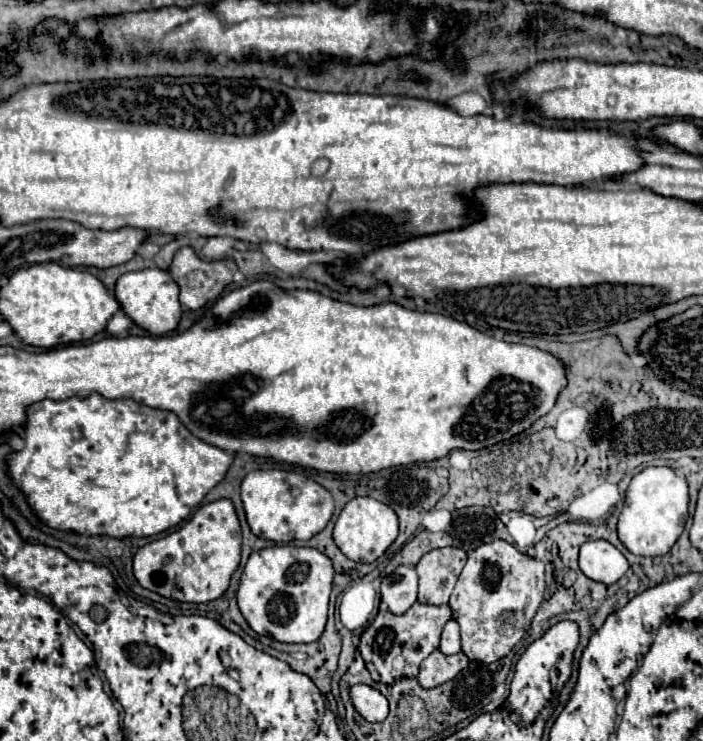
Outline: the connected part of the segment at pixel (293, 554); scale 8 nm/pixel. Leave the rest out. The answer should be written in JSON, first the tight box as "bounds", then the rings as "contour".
{"bounds":[237,546,333,644],"contour":[[[269,546],[253,552],[241,574],[237,604],[247,624],[261,636],[273,636],[287,644],[319,640],[327,622],[327,606],[333,582],[331,560],[315,548]]]}

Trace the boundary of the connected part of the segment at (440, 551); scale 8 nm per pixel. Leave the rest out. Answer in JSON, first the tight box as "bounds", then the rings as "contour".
{"bounds":[415,548,467,604],"contour":[[[437,548],[423,554],[415,566],[419,574],[419,602],[447,604],[465,560],[467,554],[459,548]]]}

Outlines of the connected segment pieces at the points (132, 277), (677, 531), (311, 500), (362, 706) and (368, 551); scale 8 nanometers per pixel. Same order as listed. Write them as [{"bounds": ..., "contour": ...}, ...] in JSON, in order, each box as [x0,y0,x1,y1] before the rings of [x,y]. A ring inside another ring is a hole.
[{"bounds":[115,268,181,336],"contour":[[[143,268],[137,272],[125,272],[115,286],[115,298],[119,300],[125,314],[143,330],[155,336],[163,336],[173,332],[181,320],[181,304],[179,304],[179,286],[167,270],[159,268]]]},{"bounds":[617,466,687,556],"contour":[[[649,466],[641,470],[629,484],[625,506],[619,514],[617,532],[623,546],[637,556],[663,556],[671,550],[685,528],[687,520],[687,482],[673,468],[667,466]]]},{"bounds":[241,470,333,544],"contour":[[[253,470],[241,482],[241,500],[251,532],[259,538],[287,544],[319,534],[333,514],[331,494],[315,480],[296,471]]]},{"bounds":[349,684,389,722],"contour":[[[355,684],[351,690],[349,690],[349,696],[351,696],[351,702],[355,706],[355,710],[369,722],[381,722],[387,718],[389,714],[389,704],[387,704],[387,698],[367,686],[367,684]]]},{"bounds":[333,498,399,564],"contour":[[[353,498],[345,504],[345,508],[341,510],[337,522],[335,522],[335,530],[333,530],[333,540],[337,544],[337,548],[353,562],[365,562],[371,564],[375,562],[397,538],[399,534],[399,526],[397,526],[397,516],[395,512],[375,500],[375,498]]]}]

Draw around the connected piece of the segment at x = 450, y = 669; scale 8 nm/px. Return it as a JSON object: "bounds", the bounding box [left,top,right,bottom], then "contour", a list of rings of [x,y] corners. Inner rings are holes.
{"bounds":[417,650,469,688],"contour":[[[435,650],[433,654],[429,654],[423,662],[421,662],[421,670],[417,676],[417,682],[423,688],[435,688],[441,686],[443,682],[455,678],[463,668],[467,668],[469,660],[463,652],[457,652],[453,656],[445,656],[439,650]]]}

